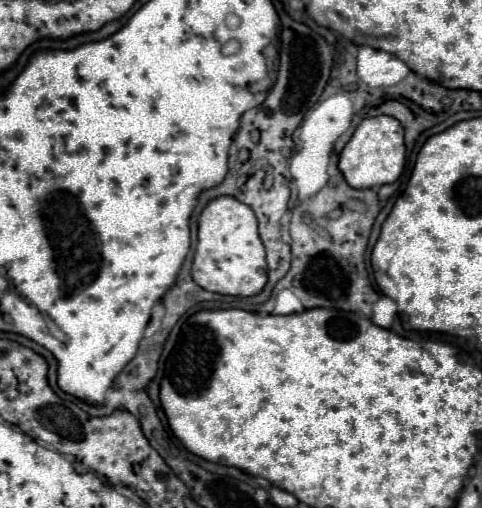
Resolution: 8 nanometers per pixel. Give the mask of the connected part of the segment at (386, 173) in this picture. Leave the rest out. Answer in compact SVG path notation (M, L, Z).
M393 116L365 118L339 154L339 170L353 188L375 188L395 182L405 166L403 126Z

